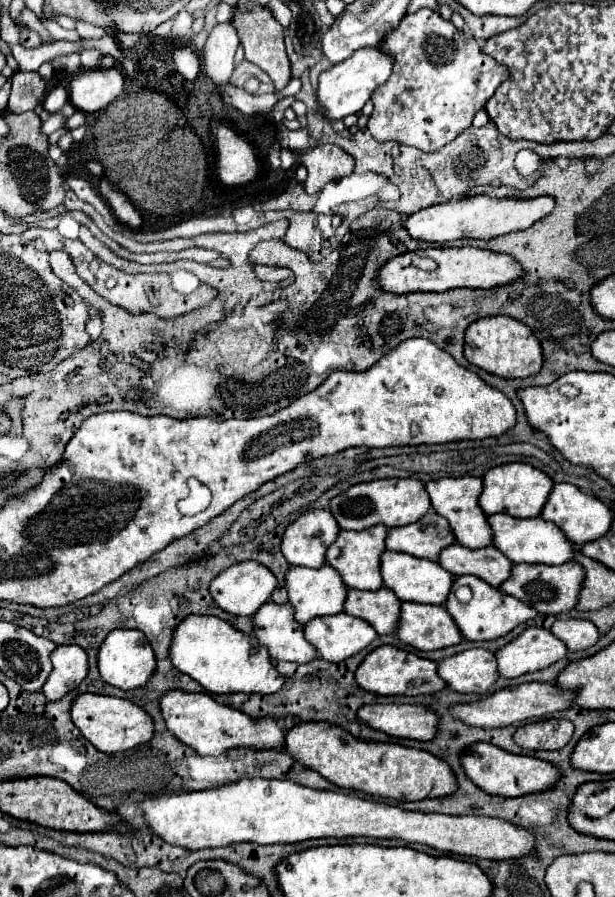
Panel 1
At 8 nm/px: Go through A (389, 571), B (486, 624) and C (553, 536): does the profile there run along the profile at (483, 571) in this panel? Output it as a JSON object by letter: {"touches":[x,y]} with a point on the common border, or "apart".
{"A":{"touches":[446,569]},"B":{"touches":[479,577]},"C":{"touches":[504,553]}}

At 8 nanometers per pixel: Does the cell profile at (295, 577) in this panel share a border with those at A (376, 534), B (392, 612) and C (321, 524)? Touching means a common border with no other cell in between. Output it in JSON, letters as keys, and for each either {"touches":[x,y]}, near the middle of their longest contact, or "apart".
{"A":{"touches":[339,573]},"B":{"touches":[345,600]},"C":{"touches":[309,567]}}

